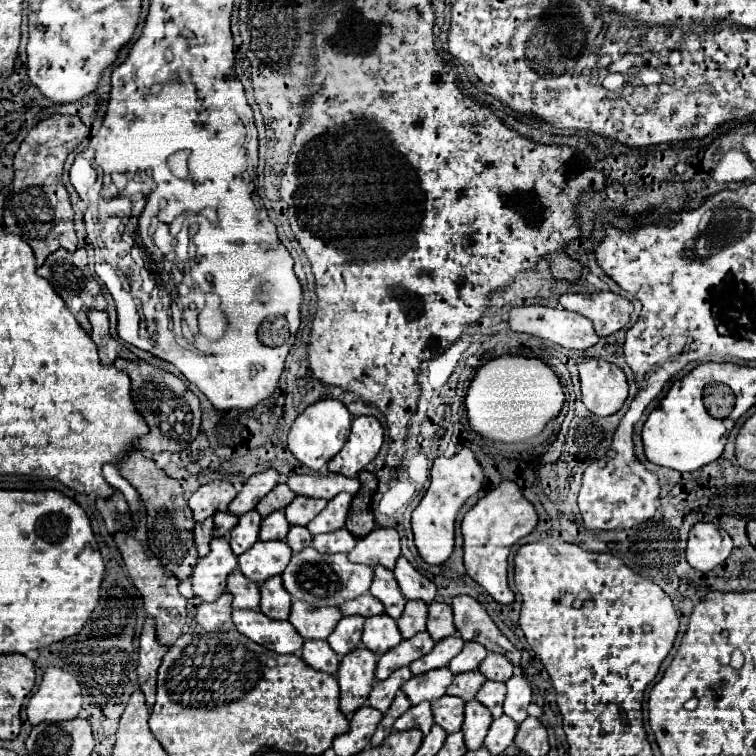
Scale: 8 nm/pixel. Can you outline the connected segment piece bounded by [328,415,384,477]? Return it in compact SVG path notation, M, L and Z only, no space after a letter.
M362 415L352 421L350 437L344 449L328 463L332 473L356 477L368 463L376 459L384 443L384 429L376 417Z

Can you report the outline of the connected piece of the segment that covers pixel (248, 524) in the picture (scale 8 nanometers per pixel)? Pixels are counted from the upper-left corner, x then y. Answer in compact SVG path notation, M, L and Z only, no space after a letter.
M248 511L240 517L240 523L230 531L230 547L236 555L248 551L258 541L262 517L256 511Z

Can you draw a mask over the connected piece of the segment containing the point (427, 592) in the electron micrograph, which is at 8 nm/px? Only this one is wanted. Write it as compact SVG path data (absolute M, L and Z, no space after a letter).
M398 557L396 569L394 569L396 581L400 585L400 591L404 593L406 599L420 599L420 601L434 601L436 597L436 585L426 579L422 573L418 573L406 557Z

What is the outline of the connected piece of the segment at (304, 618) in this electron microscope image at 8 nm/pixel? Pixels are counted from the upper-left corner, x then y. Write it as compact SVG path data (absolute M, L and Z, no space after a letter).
M294 601L288 621L304 639L326 639L340 617L338 607L312 607L304 601Z

